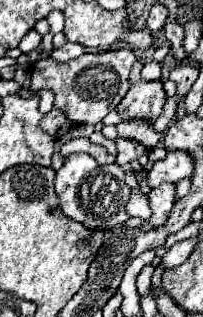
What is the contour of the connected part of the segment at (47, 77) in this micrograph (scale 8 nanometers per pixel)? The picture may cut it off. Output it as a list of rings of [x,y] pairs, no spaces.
[[[131,49],[85,53],[67,63],[57,63],[51,57],[37,61],[31,67],[31,89],[51,89],[55,93],[55,107],[59,107],[69,121],[81,125],[97,125],[113,111],[129,91],[129,71],[137,55]]]

